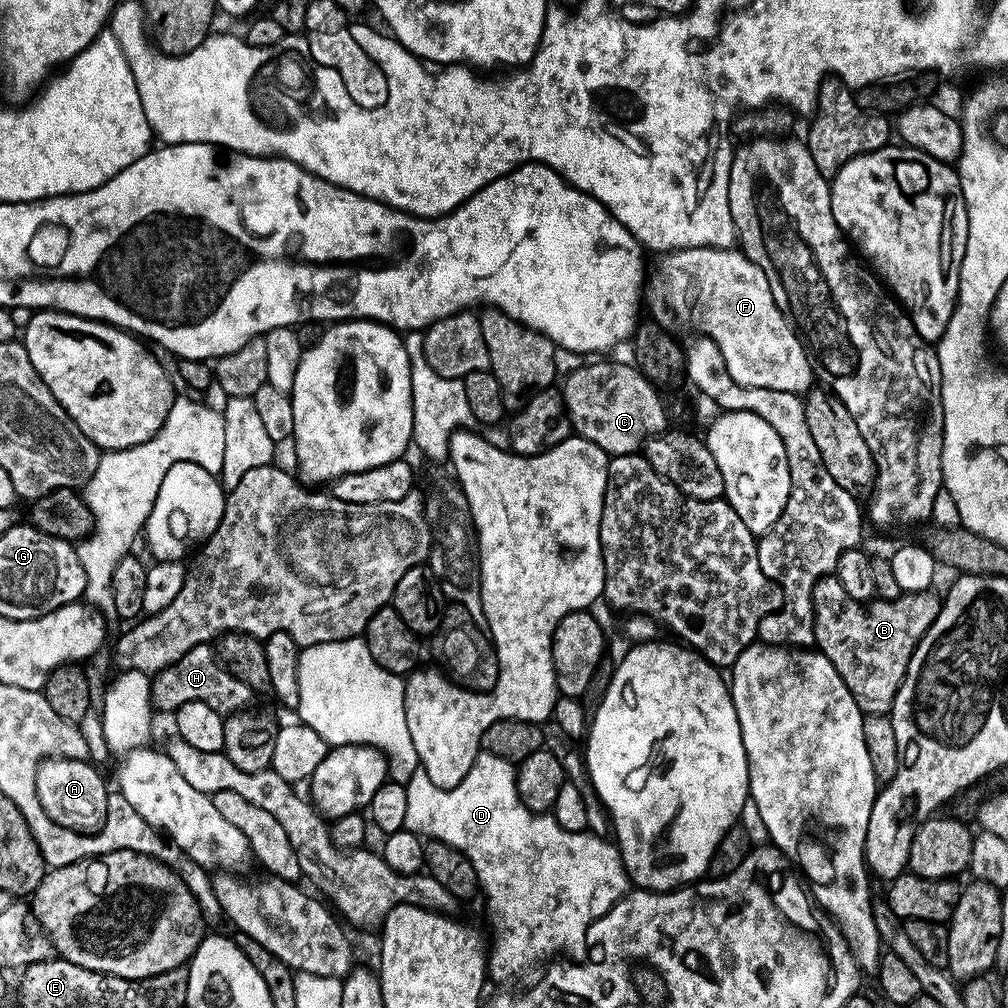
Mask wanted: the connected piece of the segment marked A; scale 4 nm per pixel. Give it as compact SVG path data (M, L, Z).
M46 760L41 763L37 770L37 794L50 819L58 823L59 826L68 827L72 831L81 833L97 832L104 824L106 810L108 809L108 798L110 789L104 785L104 780L100 777L100 772L94 765L85 760Z

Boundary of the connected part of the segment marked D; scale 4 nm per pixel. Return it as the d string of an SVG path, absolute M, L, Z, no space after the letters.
M482 750L477 754L474 766L470 766L466 778L462 778L462 782L458 782L458 786L454 786L453 788L439 788L438 786L434 786L434 782L430 782L430 778L422 770L416 772L414 778L410 778L410 782L404 785L406 790L404 828L421 838L441 840L442 842L446 842L446 846L454 846L454 850L464 852L466 858L474 866L476 883L482 896L484 892L485 898L488 899L488 916L492 919L492 940L490 936L490 951L488 953L488 976L496 980L512 980L515 976L522 975L527 968L534 967L539 960L545 959L544 961L547 961L549 958L559 957L556 956L559 952L568 952L571 948L578 947L579 944L581 947L585 943L590 925L598 918L602 918L602 914L609 912L630 891L628 871L624 868L624 860L620 856L619 847L611 839L596 836L595 833L589 830L582 832L566 830L556 821L555 815L545 814L543 812L531 812L524 805L522 798L518 794L516 769L517 765L513 761L506 758L498 758L498 754L490 754Z

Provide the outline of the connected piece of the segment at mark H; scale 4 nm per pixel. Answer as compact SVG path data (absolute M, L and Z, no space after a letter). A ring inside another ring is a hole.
M211 643L194 646L194 650L182 654L178 662L155 673L151 681L152 703L162 712L175 712L176 709L186 706L186 702L206 702L210 710L227 718L235 712L243 712L253 707L254 689L246 686L246 682L234 678L234 674L224 668Z

